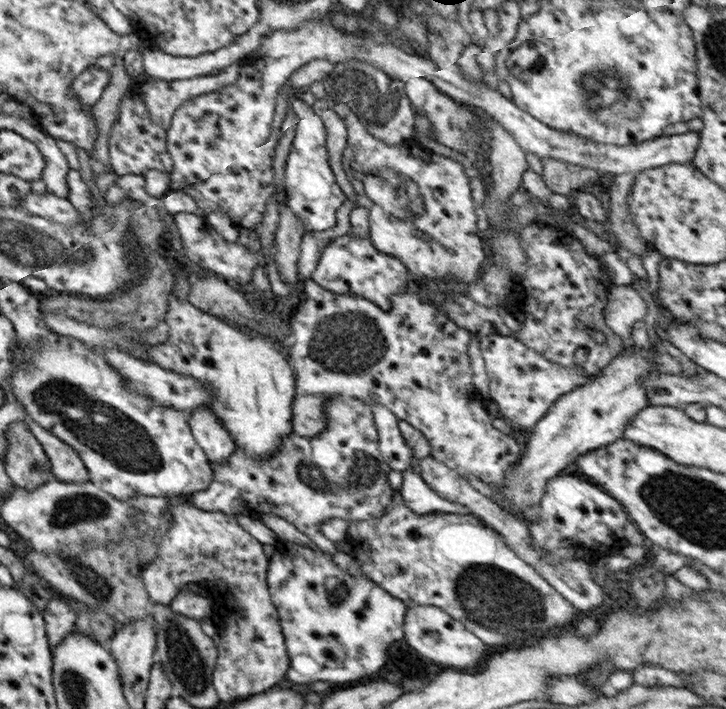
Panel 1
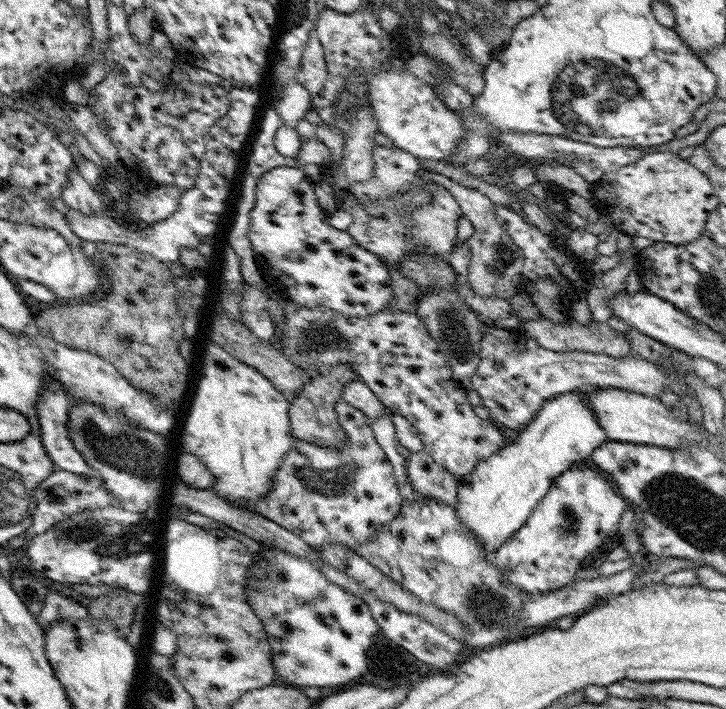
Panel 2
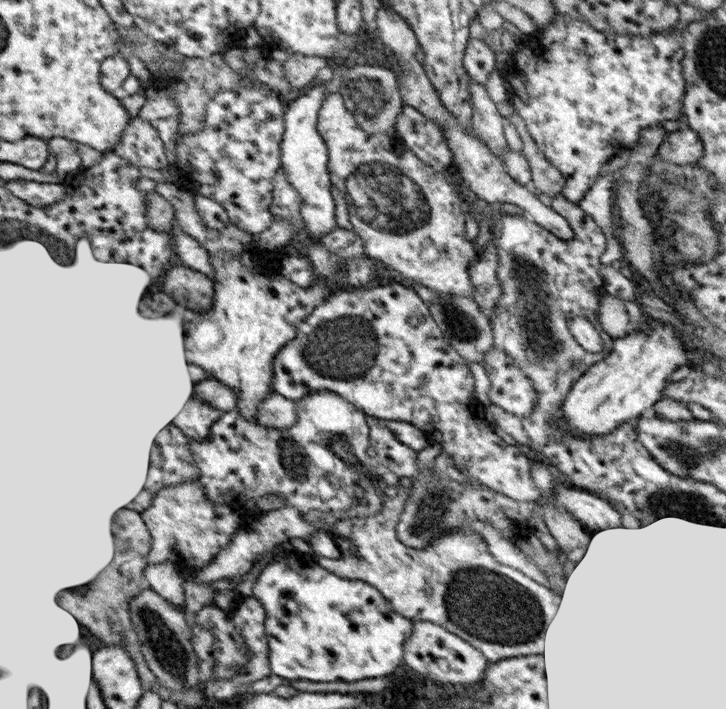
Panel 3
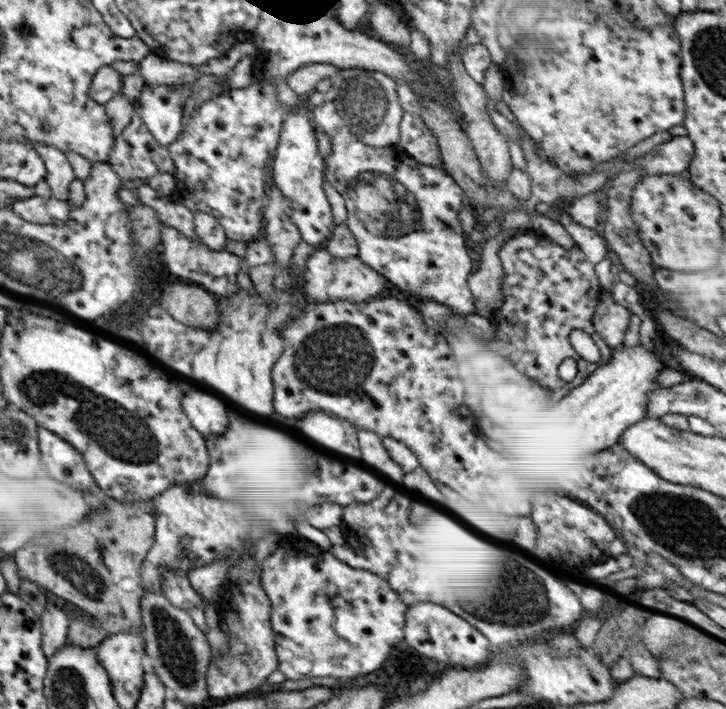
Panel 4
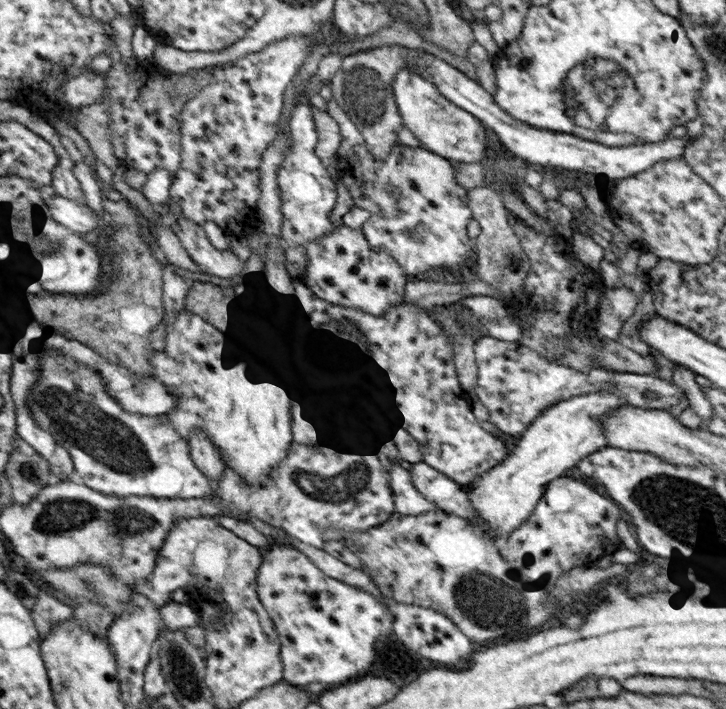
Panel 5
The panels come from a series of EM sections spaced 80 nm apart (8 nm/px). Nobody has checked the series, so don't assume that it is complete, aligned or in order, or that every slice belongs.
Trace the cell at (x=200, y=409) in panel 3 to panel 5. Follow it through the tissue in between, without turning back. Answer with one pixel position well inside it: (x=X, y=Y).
(x=206, y=458)

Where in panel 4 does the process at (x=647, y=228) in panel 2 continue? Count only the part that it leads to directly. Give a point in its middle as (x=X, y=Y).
(x=681, y=225)

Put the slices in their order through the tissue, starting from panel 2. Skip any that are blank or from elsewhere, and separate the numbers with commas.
2, 5, 1, 4, 3

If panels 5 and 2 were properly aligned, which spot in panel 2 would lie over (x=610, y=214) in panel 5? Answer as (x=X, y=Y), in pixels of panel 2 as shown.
(x=600, y=205)

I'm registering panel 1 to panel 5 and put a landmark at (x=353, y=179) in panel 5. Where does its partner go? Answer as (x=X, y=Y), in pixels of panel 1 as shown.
(x=361, y=176)

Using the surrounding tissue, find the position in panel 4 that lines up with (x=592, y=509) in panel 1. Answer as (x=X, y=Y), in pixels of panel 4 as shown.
(x=578, y=525)

